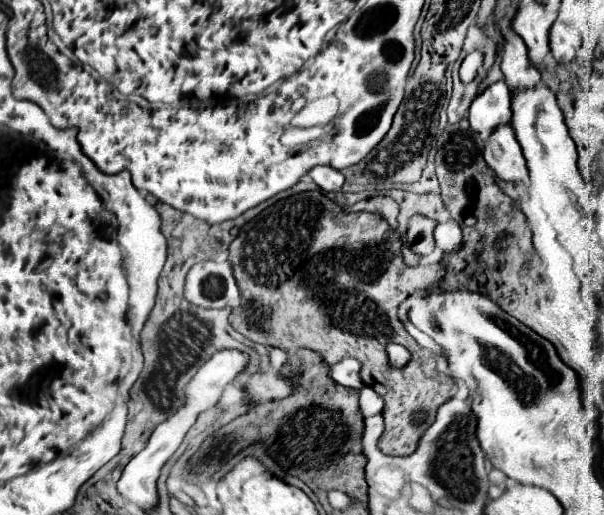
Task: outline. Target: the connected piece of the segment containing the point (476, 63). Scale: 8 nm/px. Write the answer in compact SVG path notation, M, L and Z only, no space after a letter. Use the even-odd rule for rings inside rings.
M473 50L473 52L469 52L465 56L465 60L461 62L461 68L459 68L459 76L461 76L461 80L465 84L469 84L469 82L473 82L477 78L477 74L479 74L479 70L483 66L483 60L485 60L485 56L483 56L481 50Z

